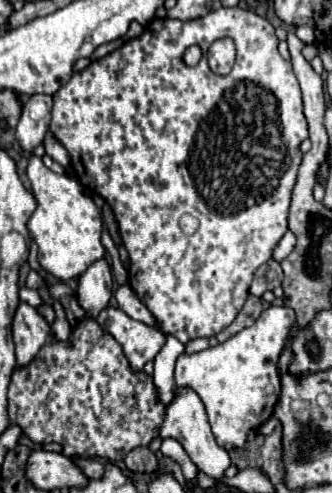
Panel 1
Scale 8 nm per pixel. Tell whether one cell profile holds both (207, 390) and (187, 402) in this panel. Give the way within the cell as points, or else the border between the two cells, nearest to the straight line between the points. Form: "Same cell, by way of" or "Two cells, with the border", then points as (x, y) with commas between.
Two cells, with the border (175, 387), (178, 387), (180, 390), (190, 388), (191, 391), (194, 391), (195, 395), (198, 395), (199, 399), (202, 400), (207, 414)

